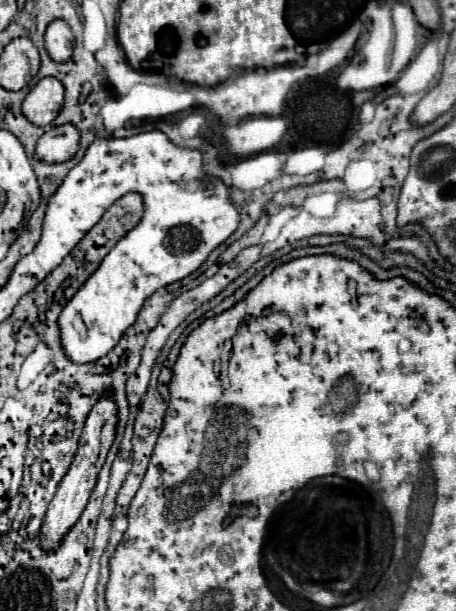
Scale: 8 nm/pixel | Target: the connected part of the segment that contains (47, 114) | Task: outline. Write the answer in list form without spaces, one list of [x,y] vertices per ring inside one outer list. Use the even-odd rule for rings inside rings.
[[[55,77],[41,79],[23,99],[23,115],[33,125],[49,125],[65,101],[65,89]]]

